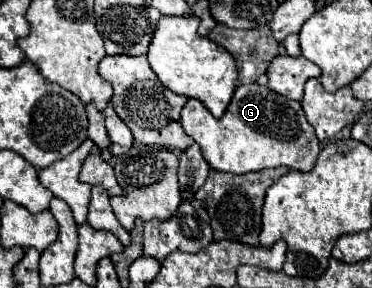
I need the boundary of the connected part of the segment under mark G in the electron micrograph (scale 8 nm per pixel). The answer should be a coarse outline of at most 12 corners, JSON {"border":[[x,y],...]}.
{"border":[[238,85],[220,119],[188,99],[180,125],[212,169],[306,173],[320,141],[302,105]]}

